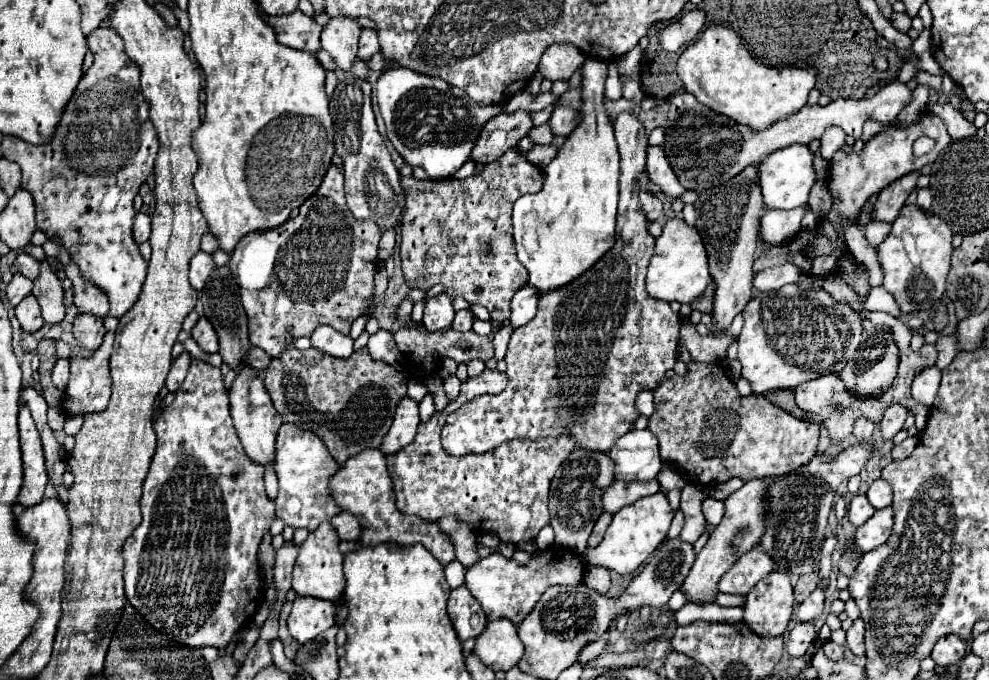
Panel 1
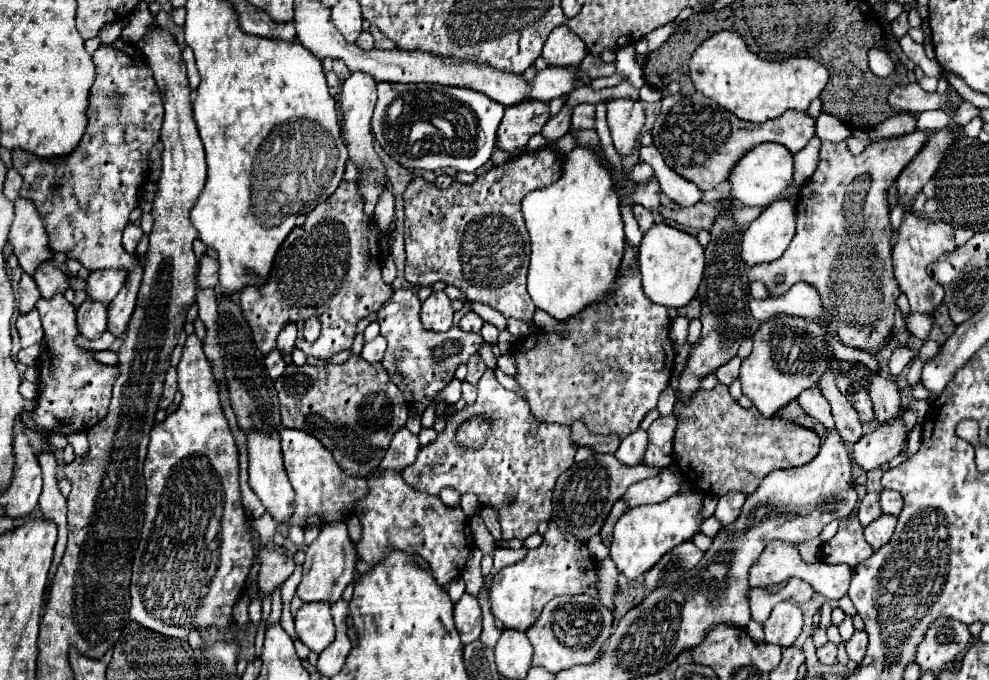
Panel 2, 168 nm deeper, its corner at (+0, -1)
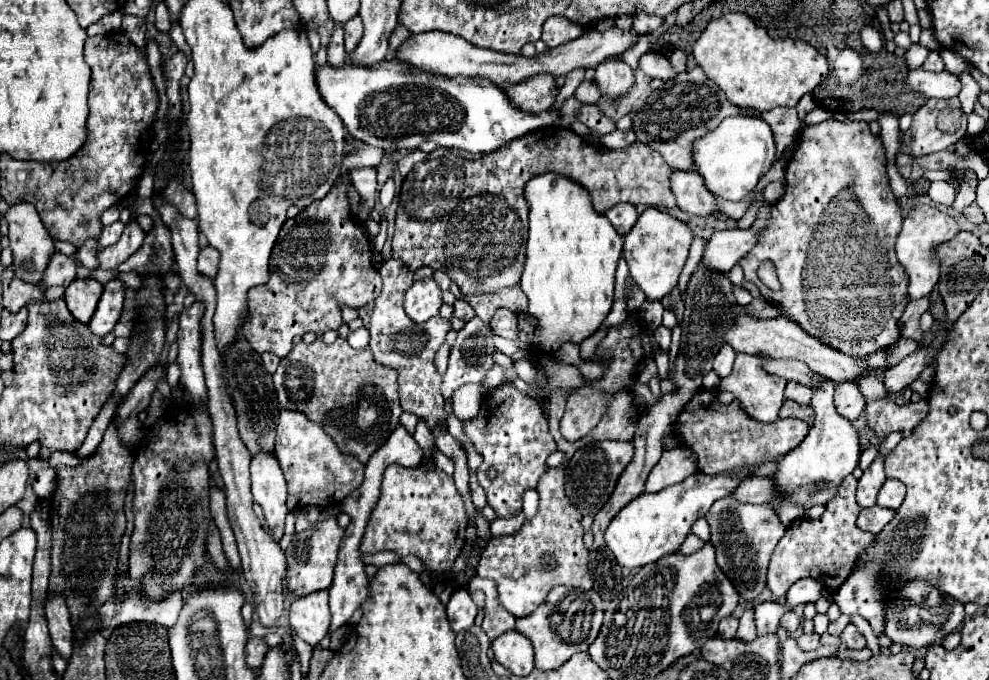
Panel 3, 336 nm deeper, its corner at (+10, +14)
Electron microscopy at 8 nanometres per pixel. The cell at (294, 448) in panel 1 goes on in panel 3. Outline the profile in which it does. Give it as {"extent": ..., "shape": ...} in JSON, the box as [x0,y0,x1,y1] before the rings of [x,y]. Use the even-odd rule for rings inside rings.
{"extent":[274,411,364,511],"shape":[[[280,411],[274,453],[288,483],[290,511],[298,511],[306,505],[320,505],[322,509],[336,507],[344,497],[358,489],[364,479],[364,465],[354,457],[342,455],[322,427],[298,411]]]}

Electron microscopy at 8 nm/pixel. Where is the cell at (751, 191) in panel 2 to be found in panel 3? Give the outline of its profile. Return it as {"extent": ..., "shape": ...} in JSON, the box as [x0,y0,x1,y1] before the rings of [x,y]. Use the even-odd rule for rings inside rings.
{"extent":[694,117,776,201],"shape":[[[726,117],[714,131],[694,143],[694,163],[706,187],[728,201],[742,201],[772,167],[774,159],[776,143],[772,129],[754,117]]]}

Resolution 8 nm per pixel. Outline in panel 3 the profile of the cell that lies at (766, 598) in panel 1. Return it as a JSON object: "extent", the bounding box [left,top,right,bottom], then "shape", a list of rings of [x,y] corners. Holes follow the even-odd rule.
{"extent":[780,611,800,633],"shape":[[[786,611],[786,613],[782,615],[782,619],[780,619],[780,627],[782,627],[784,631],[788,631],[788,633],[796,631],[798,625],[800,625],[800,617],[798,617],[796,613],[792,613],[792,611]]]}

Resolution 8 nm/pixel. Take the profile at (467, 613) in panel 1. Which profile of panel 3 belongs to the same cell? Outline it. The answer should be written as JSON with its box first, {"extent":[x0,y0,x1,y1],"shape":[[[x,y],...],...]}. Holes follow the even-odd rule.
{"extent":[446,589,476,631],"shape":[[[456,589],[446,605],[446,613],[448,613],[448,621],[452,625],[452,629],[458,631],[466,631],[468,627],[474,625],[476,619],[476,605],[470,597],[470,593],[466,589]]]}

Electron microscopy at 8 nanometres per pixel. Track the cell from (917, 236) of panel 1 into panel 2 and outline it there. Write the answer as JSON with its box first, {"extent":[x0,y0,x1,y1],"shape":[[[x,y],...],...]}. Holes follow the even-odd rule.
{"extent":[892,212,956,314],"shape":[[[906,212],[904,222],[896,236],[896,244],[892,248],[892,260],[894,260],[894,276],[900,284],[900,290],[908,296],[912,312],[930,314],[942,304],[944,288],[928,276],[928,266],[936,262],[940,256],[944,256],[946,252],[952,252],[954,248],[956,248],[954,228],[950,228],[946,222],[940,222],[940,220],[932,222],[918,214]]]}

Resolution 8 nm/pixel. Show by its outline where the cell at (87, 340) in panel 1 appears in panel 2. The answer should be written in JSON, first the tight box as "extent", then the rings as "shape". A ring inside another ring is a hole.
{"extent":[78,300,106,340],"shape":[[[84,300],[78,308],[78,328],[88,340],[96,340],[106,332],[106,304]]]}

